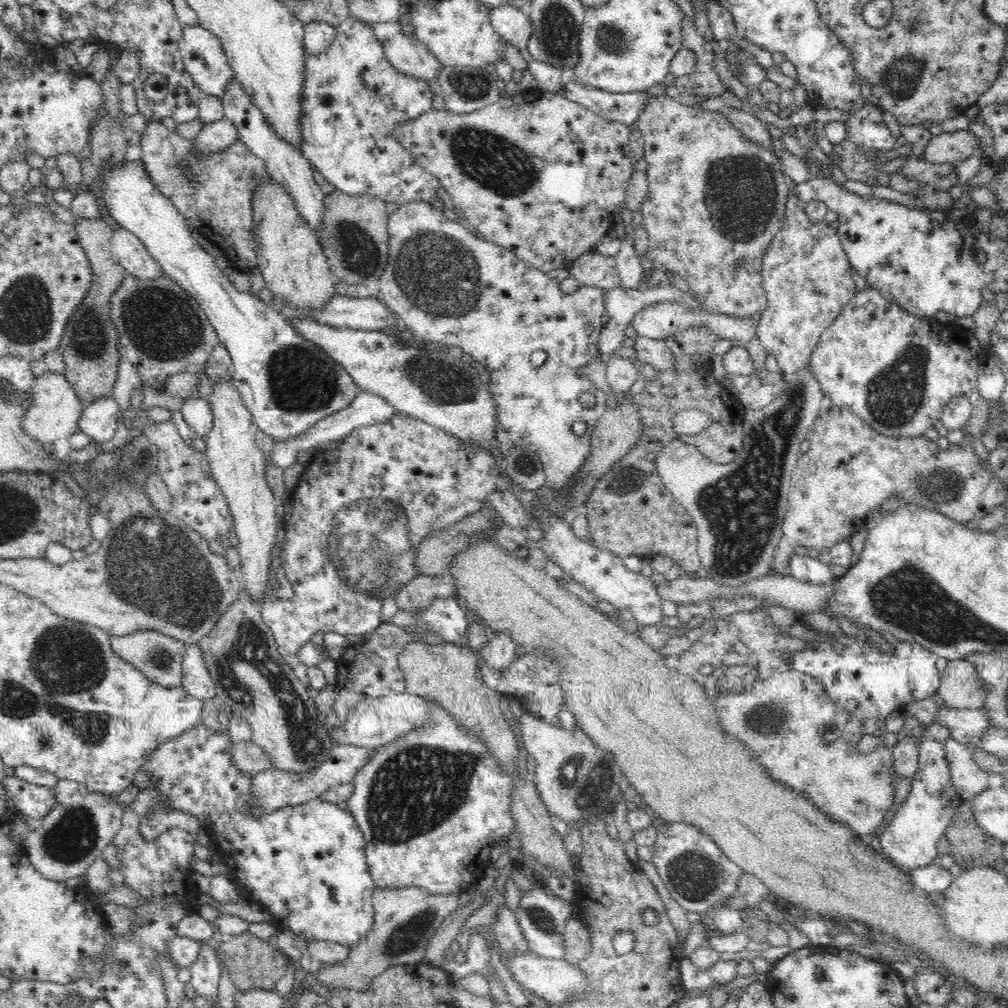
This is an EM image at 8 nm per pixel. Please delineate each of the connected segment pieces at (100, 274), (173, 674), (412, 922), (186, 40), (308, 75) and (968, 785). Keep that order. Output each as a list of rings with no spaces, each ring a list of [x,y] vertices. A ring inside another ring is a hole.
[[[78,216],[75,217],[75,224],[80,243],[93,272],[93,281],[88,294],[68,322],[61,340],[61,349],[65,364],[64,376],[76,391],[76,396],[80,397],[80,402],[87,405],[96,399],[110,397],[118,376],[120,366],[118,348],[121,347],[121,342],[120,333],[111,318],[110,300],[128,274],[112,257],[110,242],[115,230],[99,218],[89,220]]]
[[[140,630],[126,636],[110,635],[110,645],[117,656],[122,657],[126,663],[132,664],[153,683],[165,688],[183,687],[185,643],[154,630]]]
[[[402,887],[402,888],[377,888],[373,894],[374,922],[372,930],[368,932],[368,936],[364,940],[360,940],[360,944],[352,945],[349,950],[348,958],[345,962],[337,965],[328,965],[321,971],[315,971],[315,977],[324,988],[335,988],[335,990],[368,990],[368,986],[372,984],[372,980],[379,974],[382,974],[387,968],[396,965],[405,965],[420,963],[424,958],[424,950],[428,948],[430,940],[440,928],[440,924],[453,911],[460,907],[460,898],[458,893],[447,895],[430,895],[428,891],[418,887]]]
[[[199,24],[196,26],[186,26],[179,42],[179,51],[182,53],[185,69],[198,85],[201,92],[221,99],[224,96],[224,92],[226,92],[228,84],[234,82],[236,78],[224,54],[224,47],[222,47],[220,39]]]
[[[351,16],[348,20],[344,20],[342,24],[339,24],[336,38],[326,52],[320,55],[306,54],[306,64],[304,64],[304,68],[306,68],[306,72],[304,72],[304,88],[302,88],[302,116],[300,116],[302,133],[304,133],[304,142],[300,144],[300,151],[306,159],[308,159],[313,171],[318,171],[324,176],[328,183],[334,185],[337,190],[348,195],[374,195],[385,203],[394,203],[398,206],[415,201],[432,204],[434,198],[438,196],[438,190],[441,188],[440,180],[426,172],[426,170],[415,161],[412,153],[391,135],[391,132],[400,123],[418,118],[420,115],[433,109],[432,100],[434,98],[434,93],[430,90],[429,83],[427,81],[420,81],[412,75],[405,75],[402,71],[394,68],[394,66],[390,64],[390,61],[386,59],[384,47],[380,44],[380,40],[376,39],[372,24],[365,23],[360,19],[356,19],[354,16]]]
[[[952,737],[946,738],[942,747],[950,767],[952,784],[961,800],[972,800],[978,794],[988,791],[988,773],[974,762],[973,751],[969,747],[956,742]]]

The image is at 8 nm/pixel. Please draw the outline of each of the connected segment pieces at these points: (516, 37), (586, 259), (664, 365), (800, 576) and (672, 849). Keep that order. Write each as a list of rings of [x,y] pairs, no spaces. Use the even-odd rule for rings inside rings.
[[[512,5],[492,7],[490,10],[490,23],[494,25],[496,34],[508,41],[510,45],[526,52],[528,40],[534,34],[534,23],[525,10],[516,9]]]
[[[596,250],[580,256],[568,270],[569,274],[576,277],[576,280],[582,285],[605,290],[621,286],[617,258],[604,256]]]
[[[634,335],[633,349],[636,352],[636,359],[641,363],[652,364],[656,371],[676,371],[676,363],[672,351],[664,339],[656,340]]]
[[[794,554],[788,564],[790,574],[802,582],[810,584],[832,584],[838,581],[838,577],[832,574],[825,557],[799,556]]]
[[[657,822],[657,825],[657,838],[651,849],[653,864],[668,894],[684,910],[704,915],[712,911],[714,904],[722,904],[736,894],[738,880],[744,871],[720,850],[714,839],[691,824]]]

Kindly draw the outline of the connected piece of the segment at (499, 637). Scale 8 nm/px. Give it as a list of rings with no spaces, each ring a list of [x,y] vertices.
[[[499,632],[489,636],[488,641],[482,644],[478,650],[477,655],[480,663],[488,664],[491,668],[494,668],[497,672],[506,672],[508,666],[515,660],[516,643],[514,639],[506,632]]]

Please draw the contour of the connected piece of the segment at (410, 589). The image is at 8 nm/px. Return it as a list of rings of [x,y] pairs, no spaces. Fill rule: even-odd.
[[[444,573],[441,576],[416,575],[406,585],[402,586],[393,598],[399,610],[416,612],[428,608],[436,598],[448,598],[455,595],[456,579]]]

